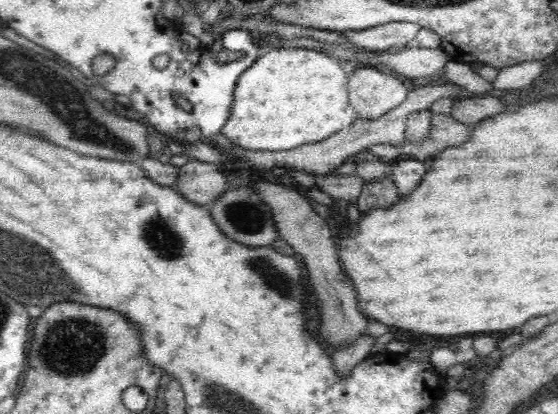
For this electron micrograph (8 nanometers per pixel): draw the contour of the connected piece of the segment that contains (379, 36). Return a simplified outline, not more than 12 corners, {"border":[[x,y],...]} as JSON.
{"border":[[391,22],[346,31],[351,46],[383,51],[411,42],[422,27]]}

